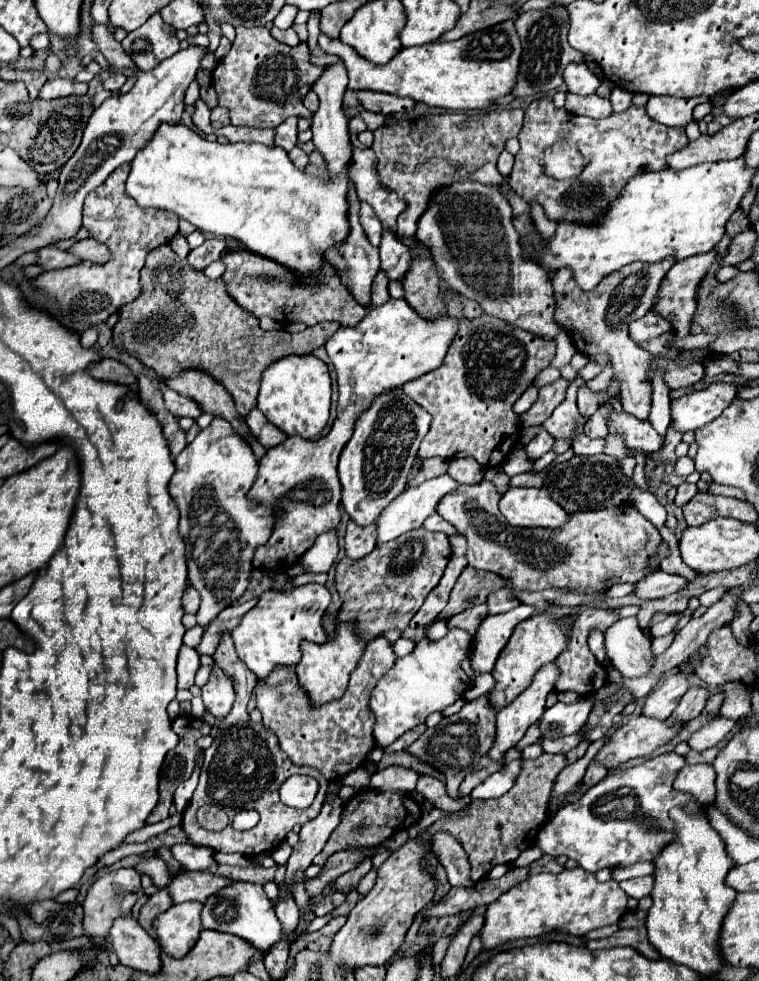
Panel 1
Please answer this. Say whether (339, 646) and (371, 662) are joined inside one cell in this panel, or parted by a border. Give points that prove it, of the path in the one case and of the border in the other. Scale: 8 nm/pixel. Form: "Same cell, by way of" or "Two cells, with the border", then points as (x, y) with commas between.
Two cells, with the border (328, 702), (339, 699), (347, 690), (350, 677), (352, 677), (353, 670), (359, 665), (359, 660), (367, 649), (368, 641)

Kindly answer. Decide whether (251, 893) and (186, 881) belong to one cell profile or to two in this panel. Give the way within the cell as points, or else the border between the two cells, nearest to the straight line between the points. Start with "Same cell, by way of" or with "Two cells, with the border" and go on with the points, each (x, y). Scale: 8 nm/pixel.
Two cells, with the border (203, 903), (207, 901), (207, 898), (210, 898), (213, 894), (218, 893), (220, 889), (226, 888), (233, 881)

